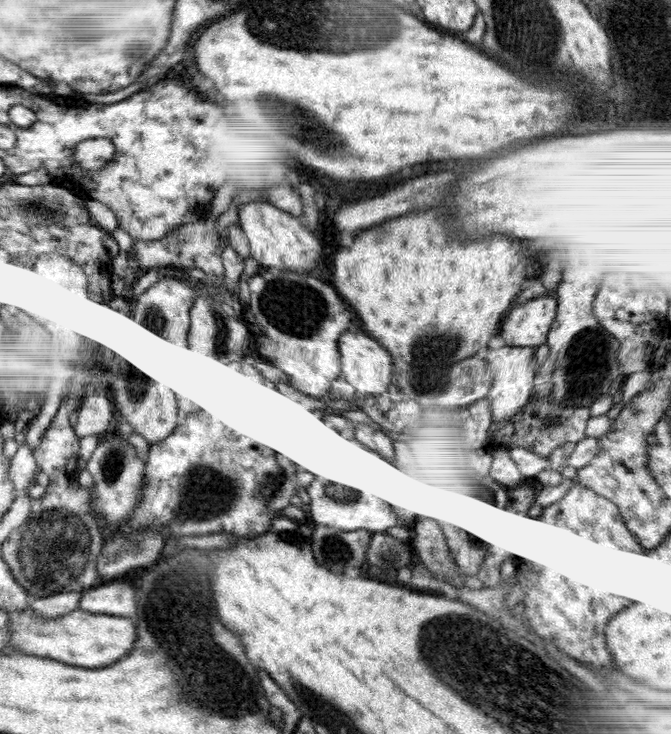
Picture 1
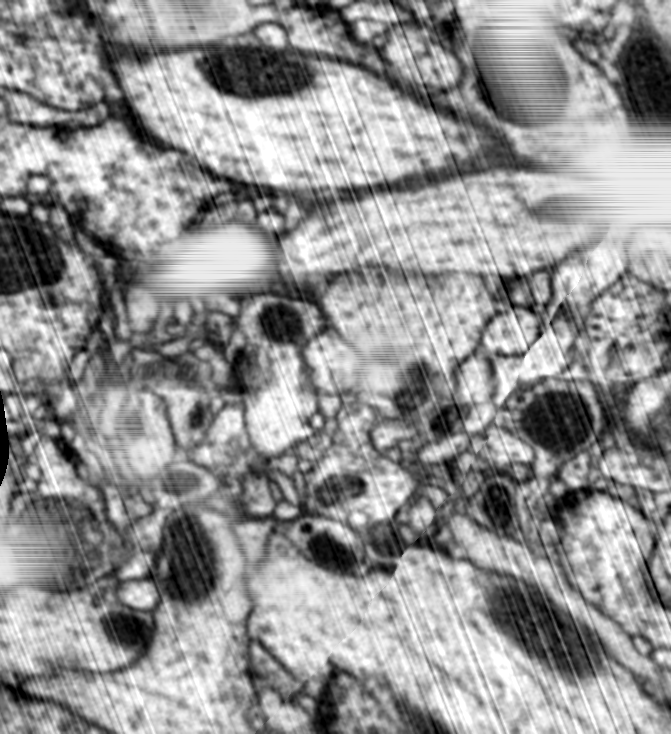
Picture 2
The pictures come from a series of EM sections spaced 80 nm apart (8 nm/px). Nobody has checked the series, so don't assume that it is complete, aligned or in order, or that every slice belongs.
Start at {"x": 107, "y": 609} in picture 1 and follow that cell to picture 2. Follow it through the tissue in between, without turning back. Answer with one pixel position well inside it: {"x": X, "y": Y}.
{"x": 142, "y": 595}

